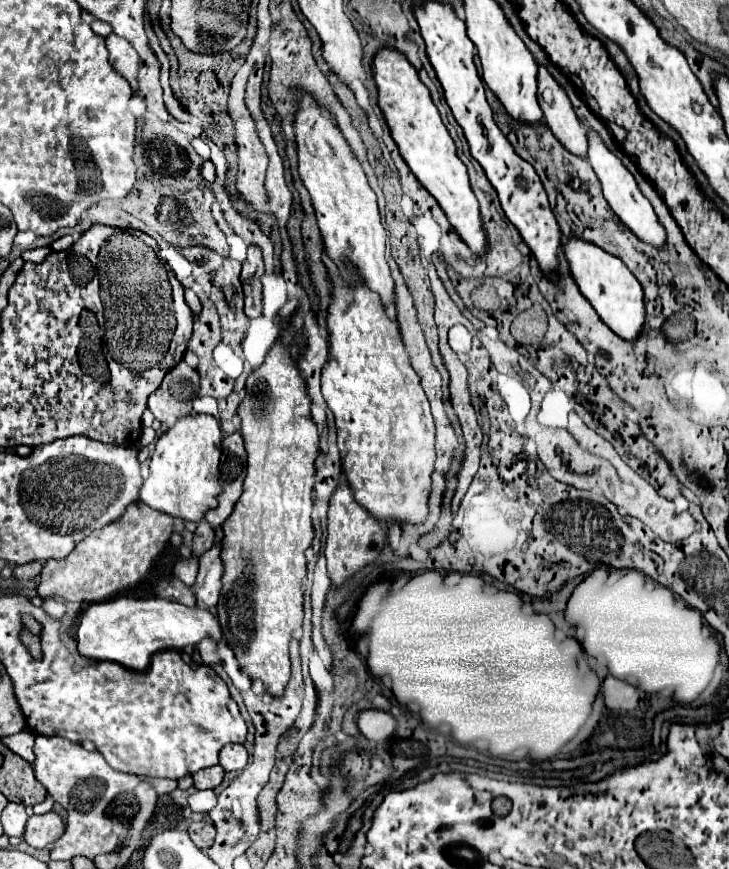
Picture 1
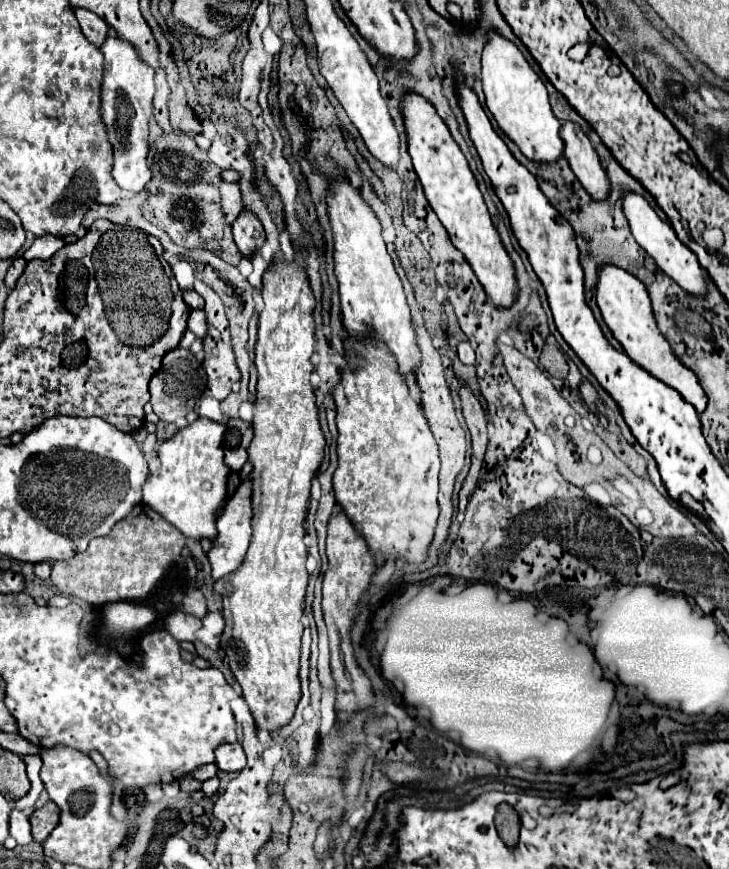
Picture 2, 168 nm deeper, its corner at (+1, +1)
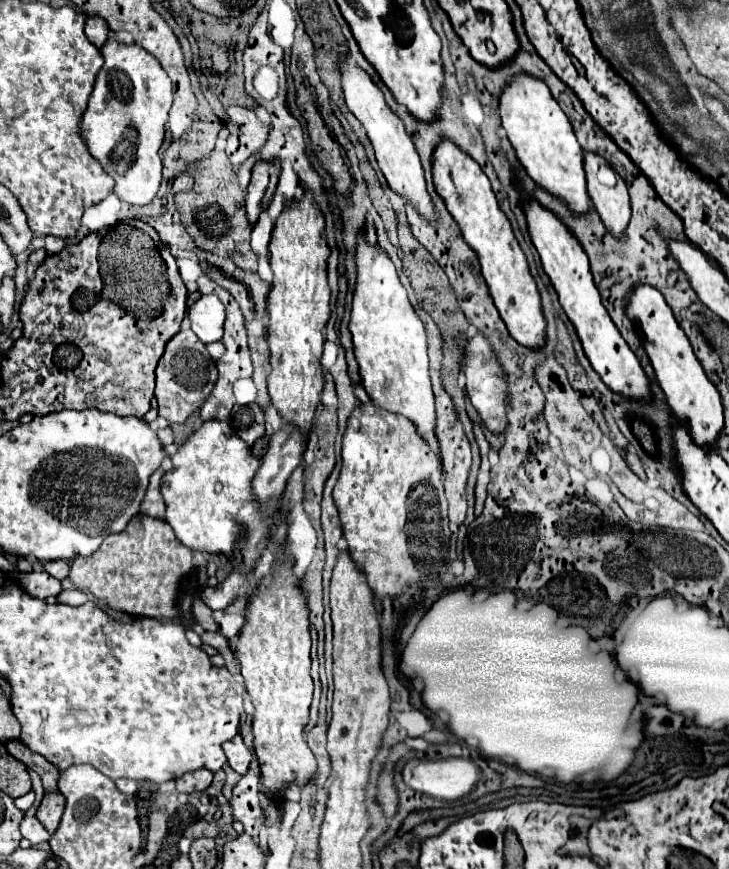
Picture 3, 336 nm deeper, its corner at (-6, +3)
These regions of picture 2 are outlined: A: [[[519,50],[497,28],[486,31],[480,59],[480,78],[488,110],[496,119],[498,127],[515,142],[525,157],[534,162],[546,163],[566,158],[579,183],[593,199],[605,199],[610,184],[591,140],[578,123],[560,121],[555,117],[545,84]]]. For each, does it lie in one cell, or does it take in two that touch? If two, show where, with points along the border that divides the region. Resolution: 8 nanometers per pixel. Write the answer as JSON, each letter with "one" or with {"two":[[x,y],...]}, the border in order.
{"A":{"two":[[560,121],[558,134],[563,143],[563,156]]}}

